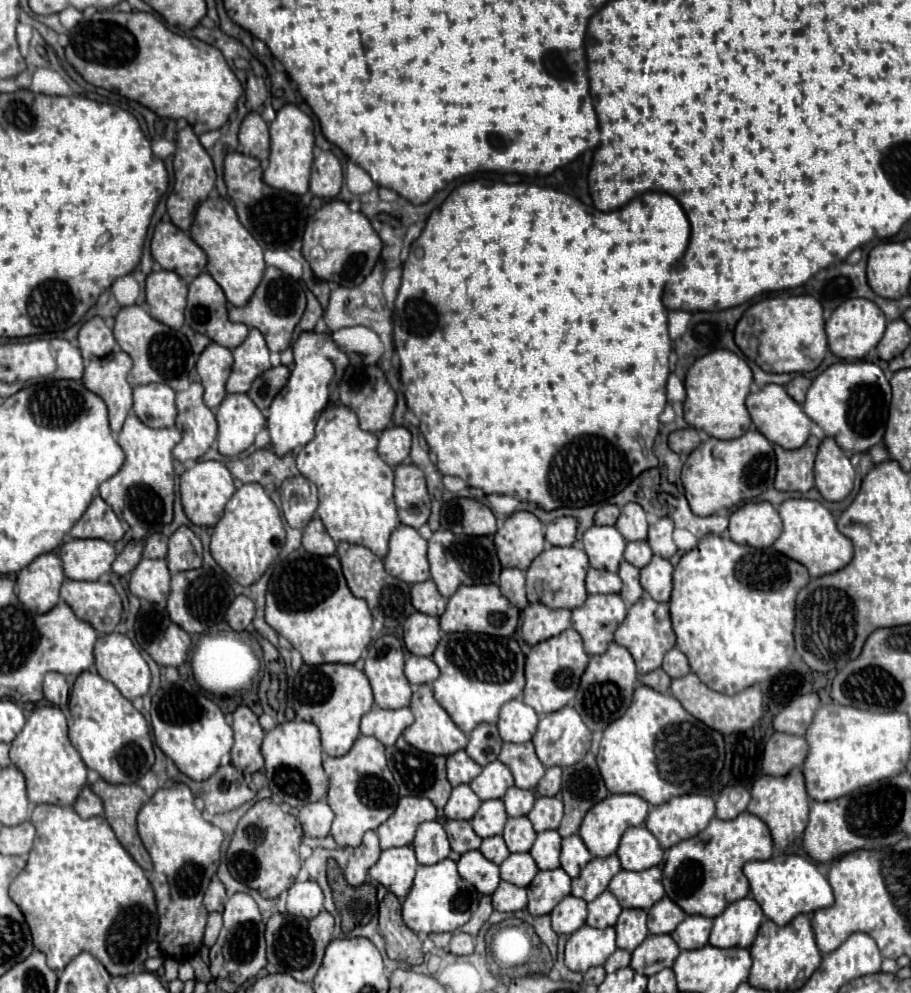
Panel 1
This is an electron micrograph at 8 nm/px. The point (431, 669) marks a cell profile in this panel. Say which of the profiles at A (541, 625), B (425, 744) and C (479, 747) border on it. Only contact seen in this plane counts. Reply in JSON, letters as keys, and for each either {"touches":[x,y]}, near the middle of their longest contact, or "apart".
{"A":"apart","B":{"touches":[422,683]},"C":"apart"}

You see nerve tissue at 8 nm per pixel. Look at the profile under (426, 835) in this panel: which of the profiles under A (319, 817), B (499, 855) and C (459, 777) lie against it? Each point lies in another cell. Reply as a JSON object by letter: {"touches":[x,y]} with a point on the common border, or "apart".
{"A":"apart","B":"apart","C":"apart"}

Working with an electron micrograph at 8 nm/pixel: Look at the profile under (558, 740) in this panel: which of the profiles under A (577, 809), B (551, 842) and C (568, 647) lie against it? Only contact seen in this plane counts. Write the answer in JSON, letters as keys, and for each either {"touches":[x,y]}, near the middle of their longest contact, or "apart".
{"A":{"touches":[577,760]},"B":"apart","C":{"touches":[555,710]}}

